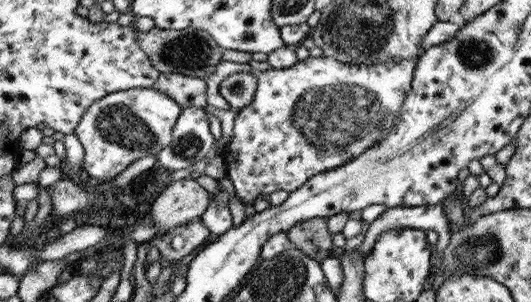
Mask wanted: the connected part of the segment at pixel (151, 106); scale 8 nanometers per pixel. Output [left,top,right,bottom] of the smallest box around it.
[72,88,181,182]

